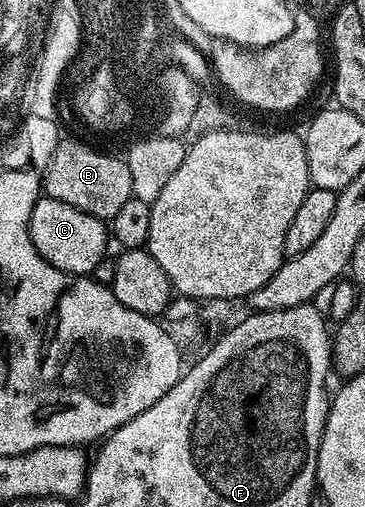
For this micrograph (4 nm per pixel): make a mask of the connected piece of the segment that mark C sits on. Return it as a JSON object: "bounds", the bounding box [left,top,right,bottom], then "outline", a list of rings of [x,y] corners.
{"bounds":[30,197,107,276],"outline":[[[39,197],[32,208],[30,235],[36,252],[40,252],[40,256],[44,256],[48,264],[60,268],[66,274],[90,276],[96,264],[100,264],[107,257],[107,223],[88,212],[80,212],[80,208],[72,208],[72,204],[64,204],[64,200]]]}

